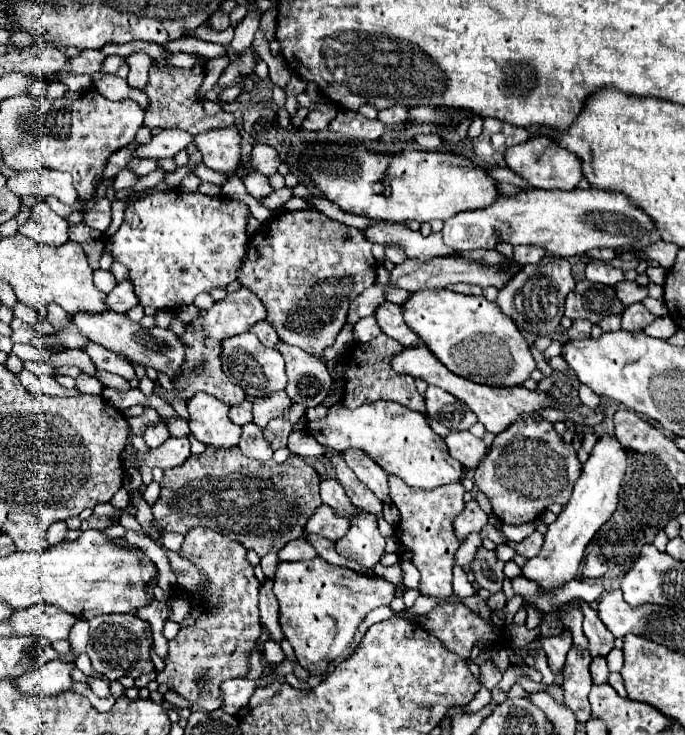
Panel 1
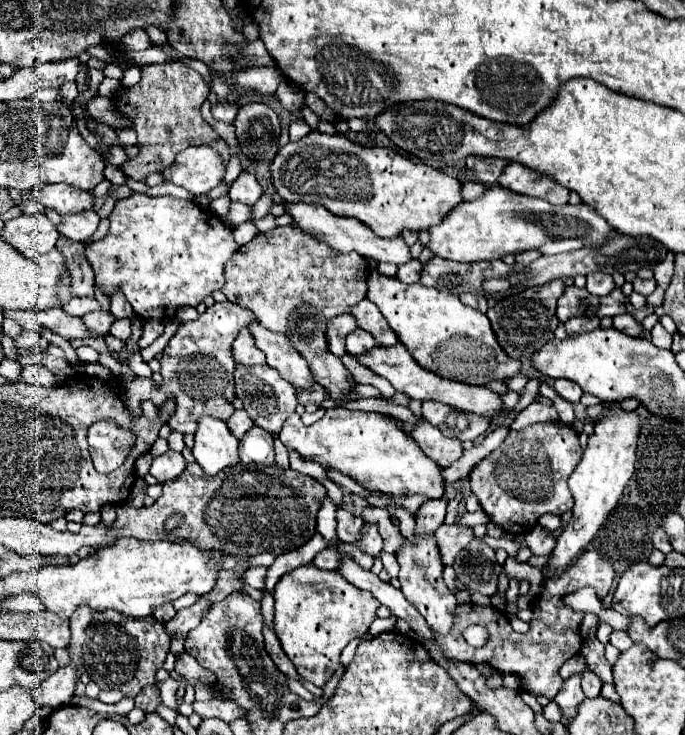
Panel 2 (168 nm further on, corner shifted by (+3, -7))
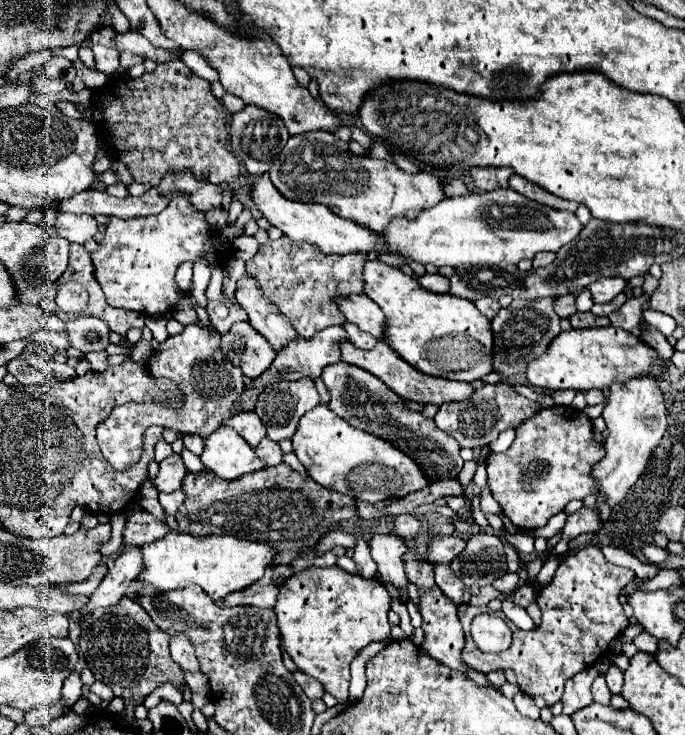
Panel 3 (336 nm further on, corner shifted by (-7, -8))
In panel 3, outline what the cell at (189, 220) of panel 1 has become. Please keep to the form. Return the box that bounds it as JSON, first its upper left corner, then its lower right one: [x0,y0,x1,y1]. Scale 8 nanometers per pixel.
[90,196,224,316]

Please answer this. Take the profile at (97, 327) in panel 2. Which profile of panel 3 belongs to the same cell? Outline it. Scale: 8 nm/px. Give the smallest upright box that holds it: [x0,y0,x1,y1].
[66,316,108,352]

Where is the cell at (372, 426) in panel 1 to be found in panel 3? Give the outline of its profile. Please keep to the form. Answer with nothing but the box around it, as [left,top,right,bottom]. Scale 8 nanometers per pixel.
[292,406,430,502]

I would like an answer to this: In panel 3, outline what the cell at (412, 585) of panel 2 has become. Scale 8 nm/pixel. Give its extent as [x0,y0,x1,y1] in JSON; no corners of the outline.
[420,588,468,670]

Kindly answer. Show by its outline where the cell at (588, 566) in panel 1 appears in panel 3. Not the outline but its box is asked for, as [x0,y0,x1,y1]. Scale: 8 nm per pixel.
[458,546,634,706]

